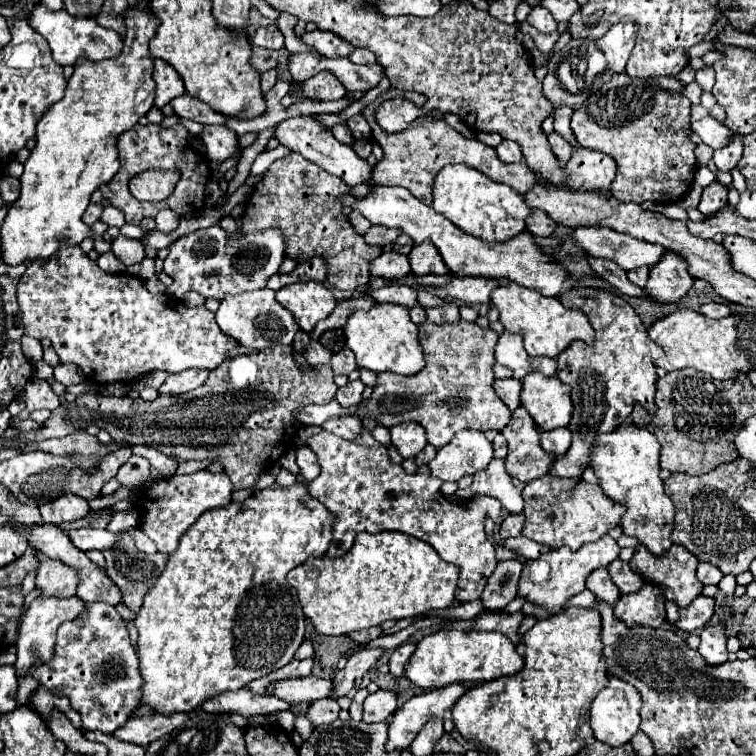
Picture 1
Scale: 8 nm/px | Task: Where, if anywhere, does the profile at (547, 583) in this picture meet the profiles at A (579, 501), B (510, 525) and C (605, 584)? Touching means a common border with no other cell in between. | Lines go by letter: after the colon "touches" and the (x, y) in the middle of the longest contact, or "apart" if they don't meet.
A: touches (581, 546)
B: apart
C: touches (591, 572)

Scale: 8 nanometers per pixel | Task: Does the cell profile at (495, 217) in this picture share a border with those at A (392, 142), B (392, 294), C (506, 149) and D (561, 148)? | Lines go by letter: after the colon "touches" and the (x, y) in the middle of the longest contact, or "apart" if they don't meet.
A: touches (476, 170)
B: apart
C: apart
D: apart

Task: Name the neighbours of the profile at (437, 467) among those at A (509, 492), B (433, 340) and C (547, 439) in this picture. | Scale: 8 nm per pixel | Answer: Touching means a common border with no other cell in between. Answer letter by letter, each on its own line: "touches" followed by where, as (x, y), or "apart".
A: touches (483, 468)
B: touches (458, 431)
C: apart

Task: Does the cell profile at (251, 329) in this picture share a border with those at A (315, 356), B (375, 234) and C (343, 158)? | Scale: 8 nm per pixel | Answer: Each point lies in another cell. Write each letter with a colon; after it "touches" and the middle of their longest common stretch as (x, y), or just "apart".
A: touches (294, 337)
B: apart
C: apart

